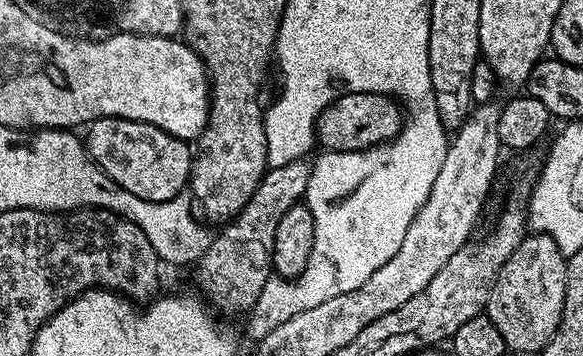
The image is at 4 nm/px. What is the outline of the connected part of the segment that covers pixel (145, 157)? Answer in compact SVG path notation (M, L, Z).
M100 117L89 122L88 130L90 129L90 141L88 140L88 152L91 157L95 158L99 167L105 171L108 177L111 178L117 185L122 185L128 191L132 191L133 195L138 195L141 199L154 200L154 201L170 201L178 193L183 192L187 188L192 172L192 149L186 141L182 140L178 136L166 132L165 130L158 128L155 125L147 124L144 121L130 121L126 117Z

